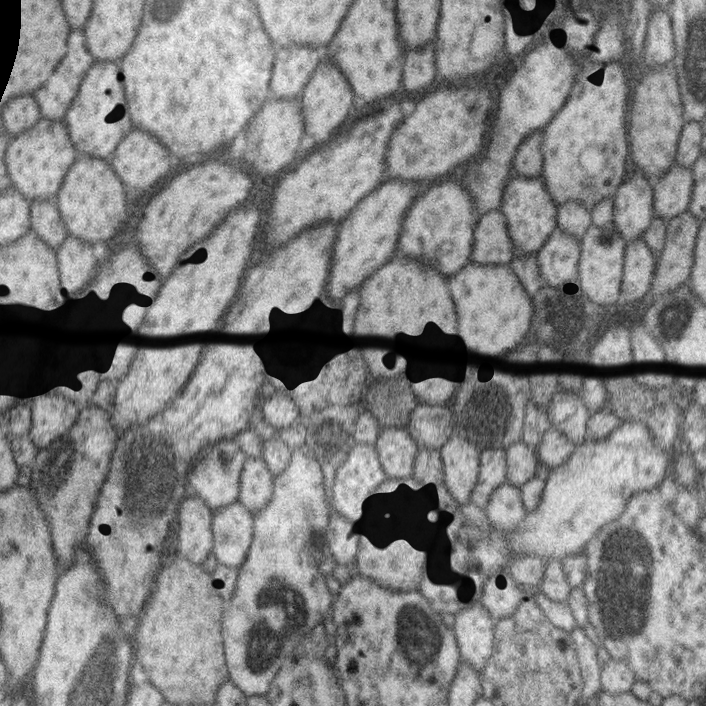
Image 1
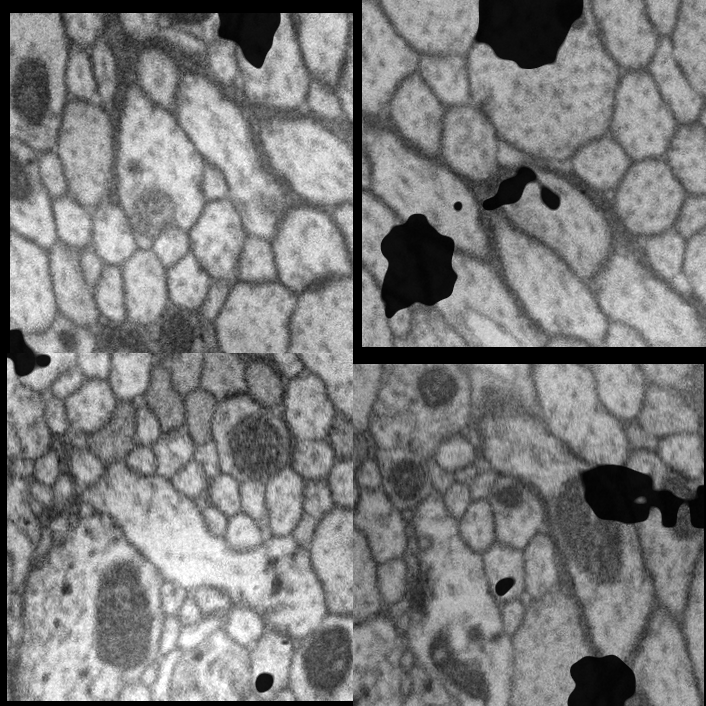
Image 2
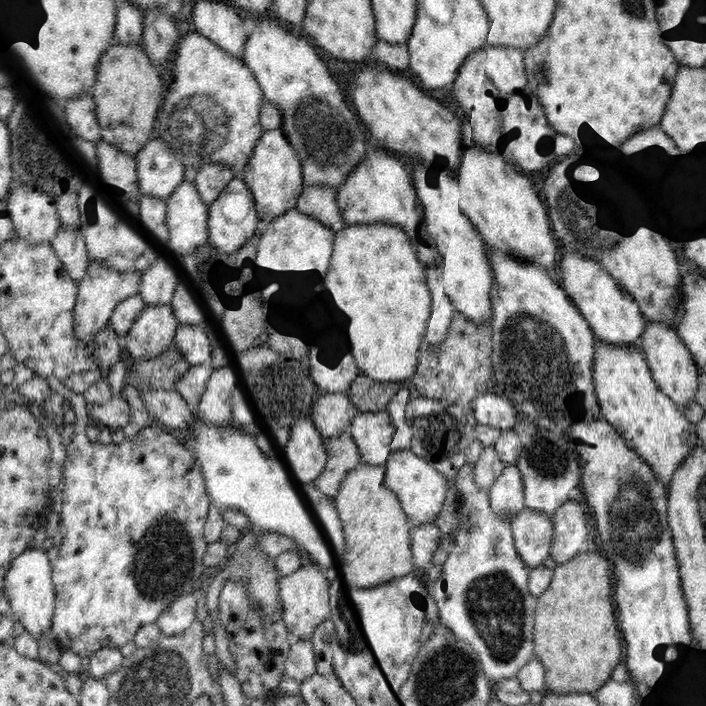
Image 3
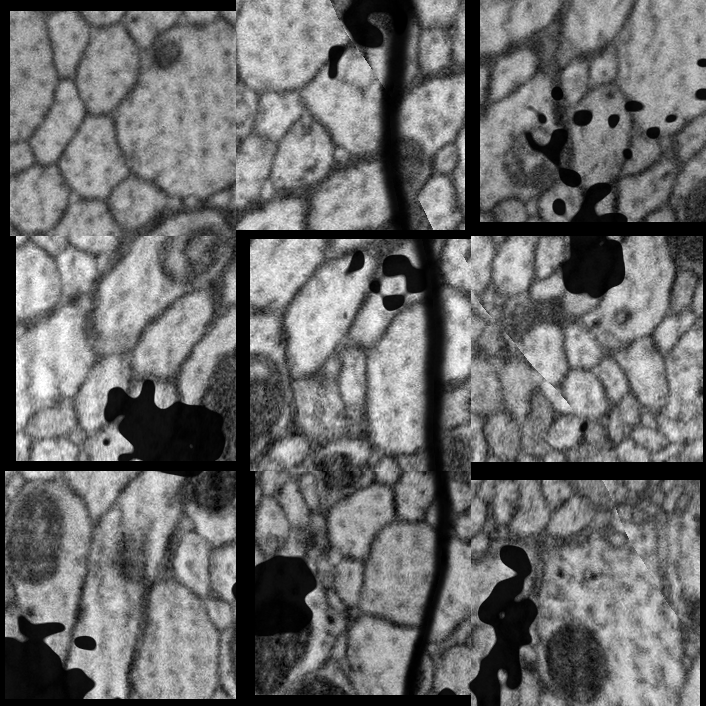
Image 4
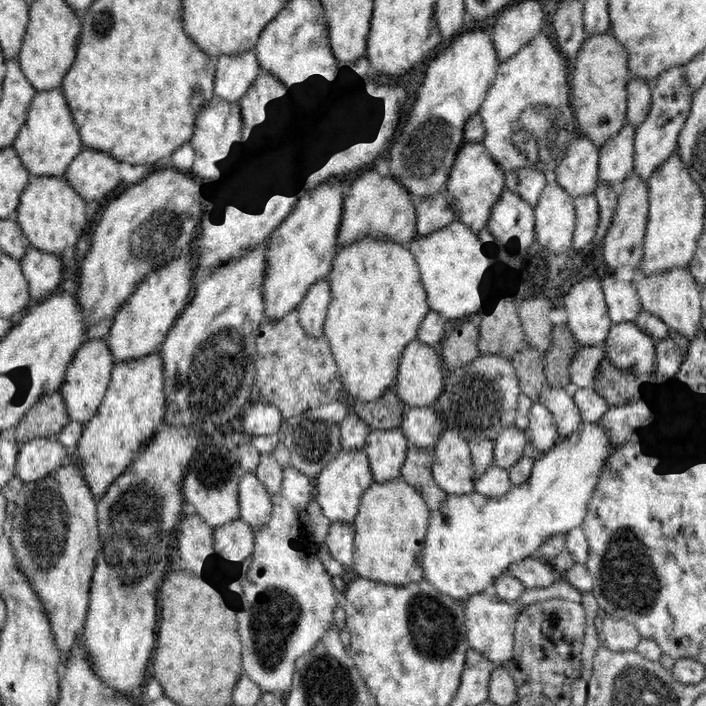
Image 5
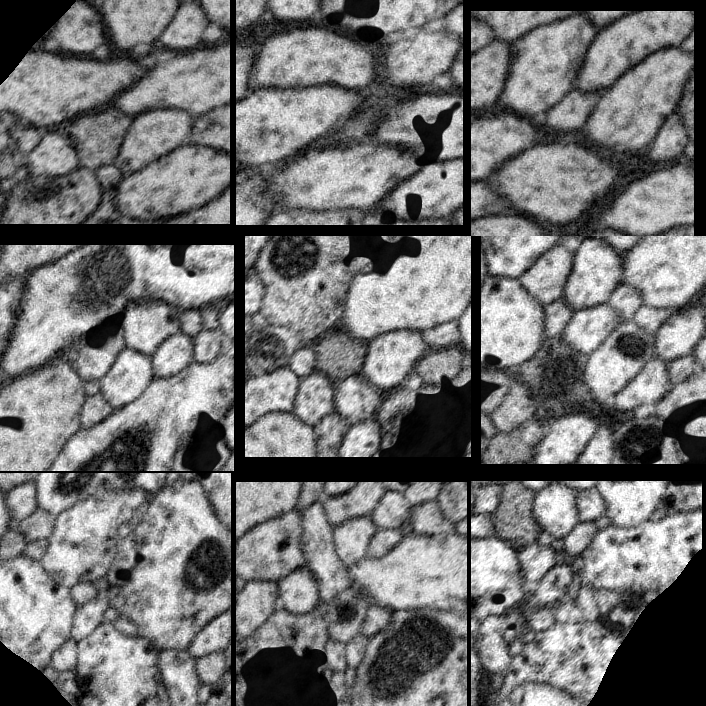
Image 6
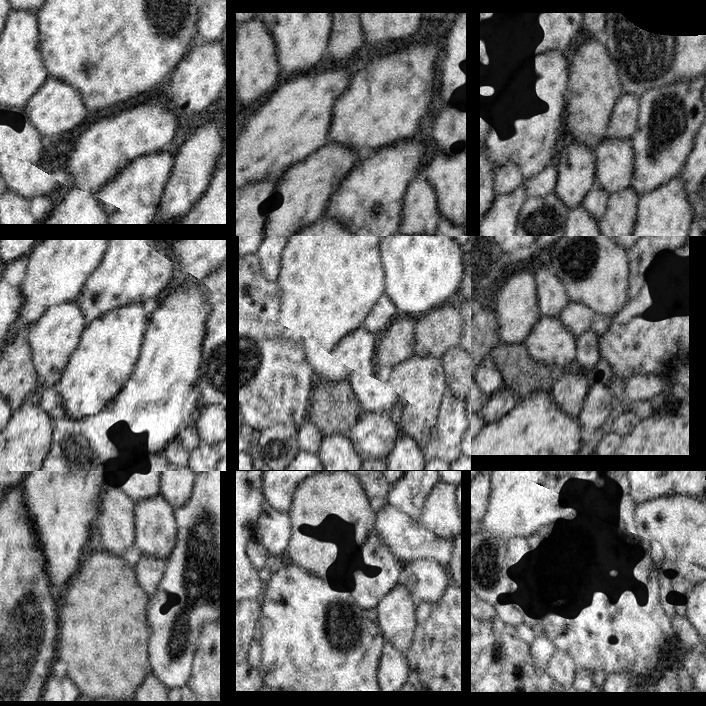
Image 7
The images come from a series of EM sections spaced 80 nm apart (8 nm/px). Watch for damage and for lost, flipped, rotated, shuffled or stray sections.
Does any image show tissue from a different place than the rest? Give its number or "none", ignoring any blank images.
none

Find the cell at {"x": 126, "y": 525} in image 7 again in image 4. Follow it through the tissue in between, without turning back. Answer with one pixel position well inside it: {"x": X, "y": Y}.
{"x": 192, "y": 564}

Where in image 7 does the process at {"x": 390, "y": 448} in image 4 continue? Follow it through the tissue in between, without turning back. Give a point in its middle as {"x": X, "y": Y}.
{"x": 331, "y": 275}

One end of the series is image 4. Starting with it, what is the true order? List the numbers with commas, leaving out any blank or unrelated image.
4, 3, 5, 2, 1, 6, 7

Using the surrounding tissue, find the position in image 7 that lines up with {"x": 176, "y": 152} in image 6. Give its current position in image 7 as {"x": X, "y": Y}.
{"x": 77, "y": 342}

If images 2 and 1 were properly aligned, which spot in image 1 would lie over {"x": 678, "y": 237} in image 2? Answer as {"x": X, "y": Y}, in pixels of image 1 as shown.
{"x": 59, "y": 251}

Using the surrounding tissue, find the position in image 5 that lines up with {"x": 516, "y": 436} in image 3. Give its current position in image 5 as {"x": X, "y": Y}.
{"x": 238, "y": 449}

